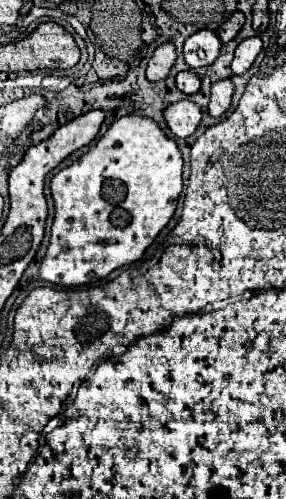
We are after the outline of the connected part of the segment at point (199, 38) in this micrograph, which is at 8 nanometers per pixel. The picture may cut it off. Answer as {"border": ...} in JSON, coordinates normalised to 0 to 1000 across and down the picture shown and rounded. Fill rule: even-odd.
{"border":[[[710,56],[710,60],[689,60],[682,68],[668,68],[647,80],[640,116],[647,116],[654,132],[668,140],[682,140],[682,136],[745,128],[759,120],[759,112],[766,112],[766,100],[773,100],[766,72],[745,60]]]}

